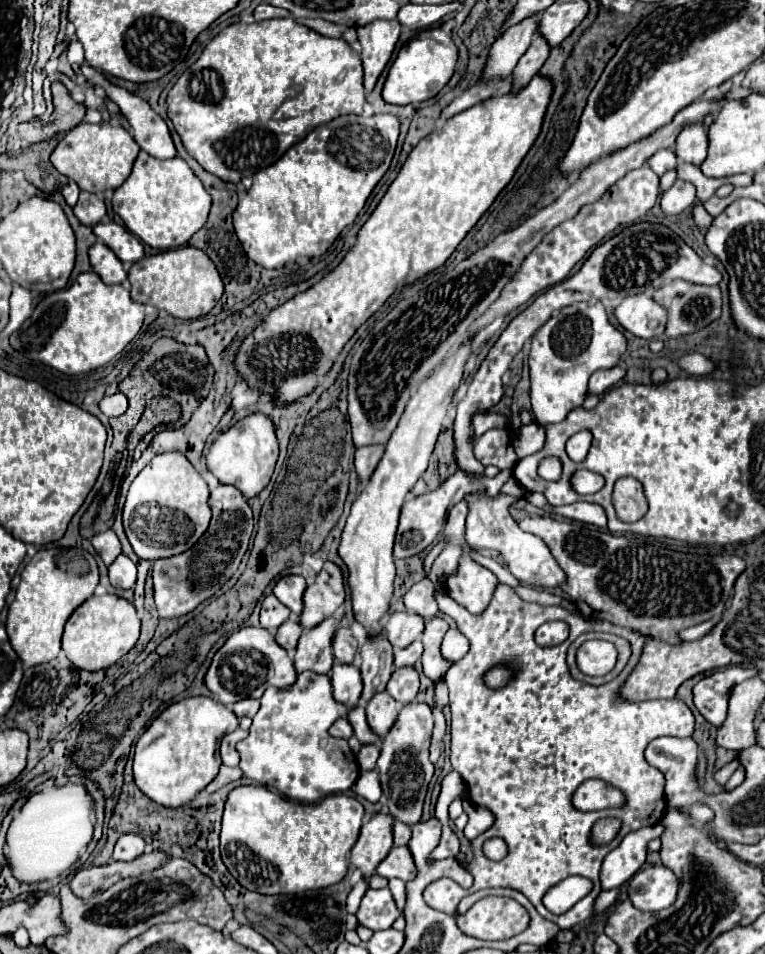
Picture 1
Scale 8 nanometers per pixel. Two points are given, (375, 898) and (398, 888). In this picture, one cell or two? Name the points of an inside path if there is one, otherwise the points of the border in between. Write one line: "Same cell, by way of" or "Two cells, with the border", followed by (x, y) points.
Two cells, with the border (387, 888), (390, 889), (391, 894), (394, 896), (394, 901), (396, 902), (397, 908), (402, 913)

